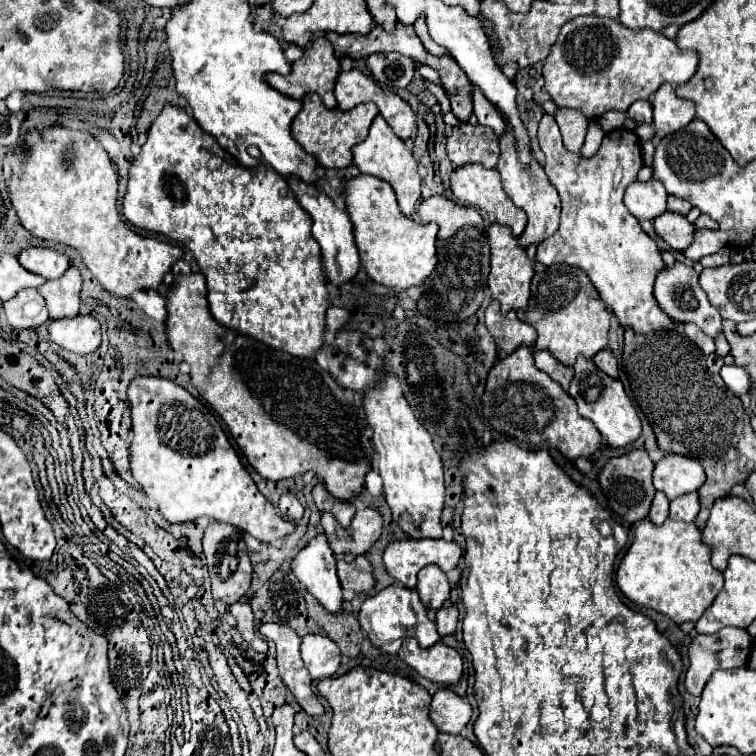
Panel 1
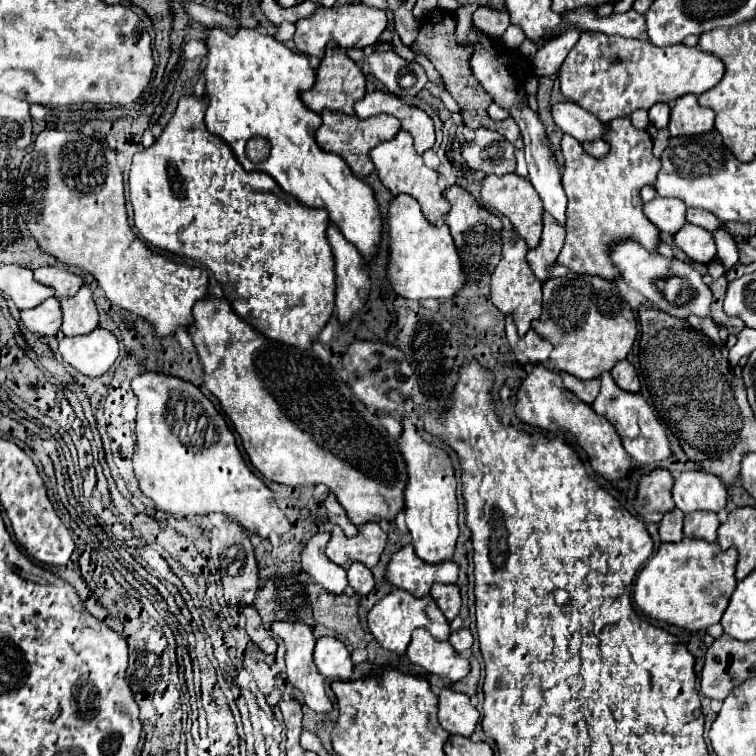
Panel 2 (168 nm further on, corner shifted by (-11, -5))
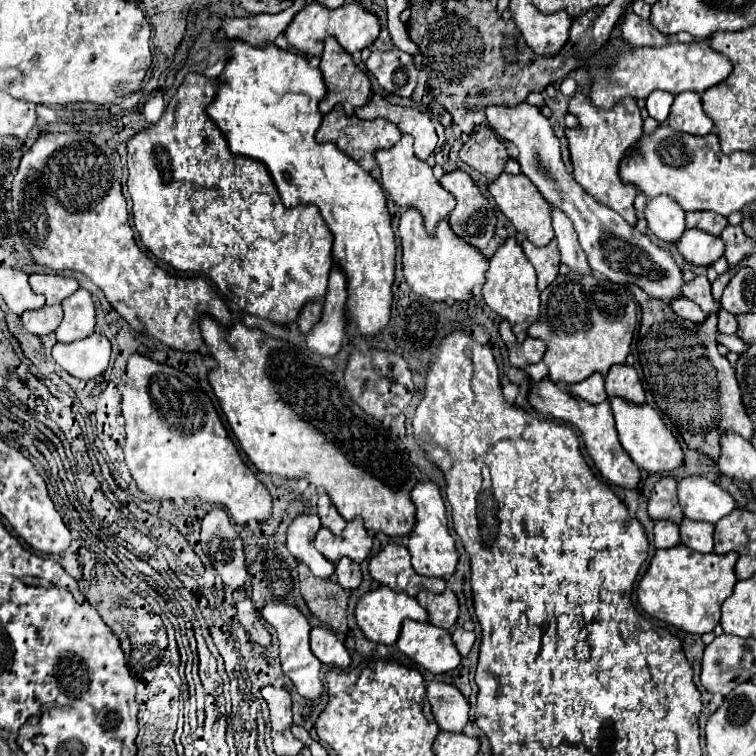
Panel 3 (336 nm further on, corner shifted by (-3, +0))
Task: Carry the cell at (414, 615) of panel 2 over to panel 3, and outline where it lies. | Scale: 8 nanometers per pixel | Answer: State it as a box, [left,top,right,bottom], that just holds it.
[355,587,427,645]

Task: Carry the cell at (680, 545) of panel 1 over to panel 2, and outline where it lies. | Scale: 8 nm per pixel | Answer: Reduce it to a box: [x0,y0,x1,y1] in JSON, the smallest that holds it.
[635,536,737,632]

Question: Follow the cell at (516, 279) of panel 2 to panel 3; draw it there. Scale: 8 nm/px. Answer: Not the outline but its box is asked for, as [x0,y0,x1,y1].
[483,237,539,343]

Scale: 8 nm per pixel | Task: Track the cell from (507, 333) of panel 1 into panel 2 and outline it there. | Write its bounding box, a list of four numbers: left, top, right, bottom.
[505,316,553,364]

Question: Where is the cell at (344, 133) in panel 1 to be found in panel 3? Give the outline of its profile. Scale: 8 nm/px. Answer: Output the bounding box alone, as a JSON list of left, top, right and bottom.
[317,107,401,171]

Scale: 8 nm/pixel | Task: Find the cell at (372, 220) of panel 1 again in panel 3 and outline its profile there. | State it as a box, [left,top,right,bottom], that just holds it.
[399,209,489,301]

